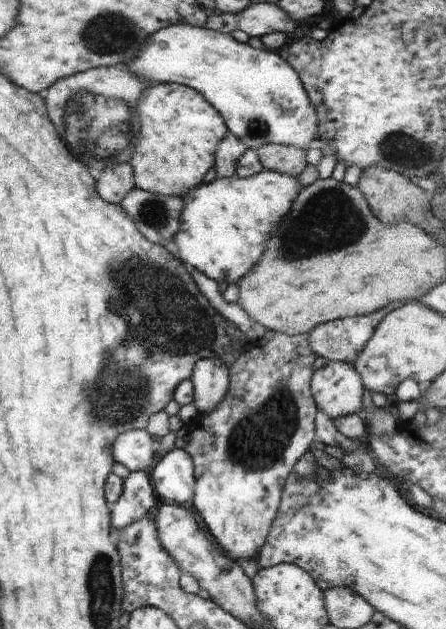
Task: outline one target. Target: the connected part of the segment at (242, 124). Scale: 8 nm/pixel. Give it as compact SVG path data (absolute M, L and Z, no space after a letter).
M177 24L157 31L149 45L127 63L133 75L143 81L157 84L181 84L198 91L223 118L229 132L240 139L248 149L255 150L265 143L298 147L306 151L317 145L317 115L297 72L281 58L278 51L255 49L240 43L231 34L212 29Z

